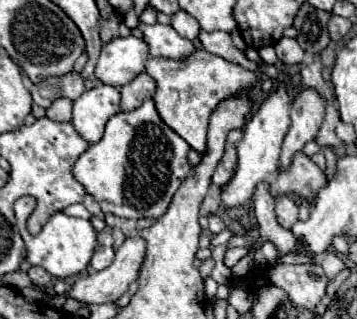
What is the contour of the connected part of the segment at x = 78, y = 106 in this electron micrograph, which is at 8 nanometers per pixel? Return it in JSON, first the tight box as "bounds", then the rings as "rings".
{"bounds":[73,84,119,144],"rings":[[[99,84],[87,92],[83,92],[73,102],[73,128],[77,134],[95,144],[103,136],[103,128],[107,120],[119,112],[119,90],[107,84]]]}

